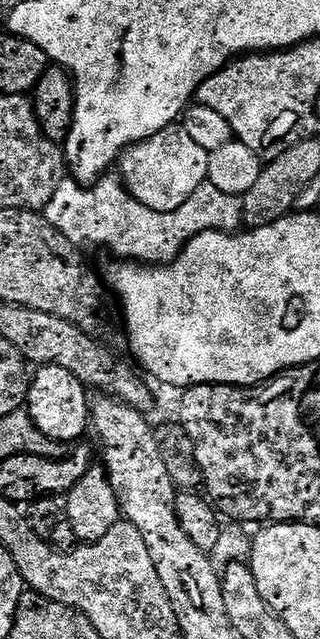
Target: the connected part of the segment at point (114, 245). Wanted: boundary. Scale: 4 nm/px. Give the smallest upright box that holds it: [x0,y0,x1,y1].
[42,174,244,266]

